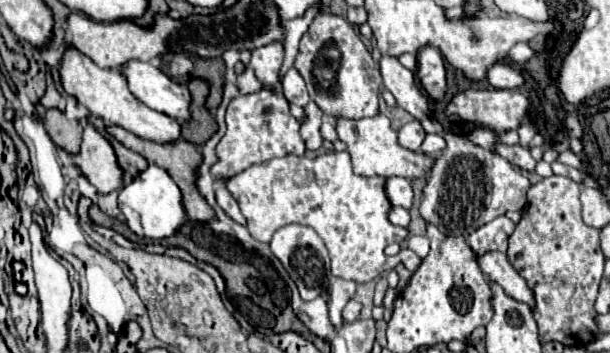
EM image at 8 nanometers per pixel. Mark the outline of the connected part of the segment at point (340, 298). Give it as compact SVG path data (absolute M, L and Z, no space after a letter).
M335 279L335 283L329 289L329 319L331 319L335 329L339 329L343 325L341 311L345 307L345 303L355 295L355 287L357 285L353 281Z

